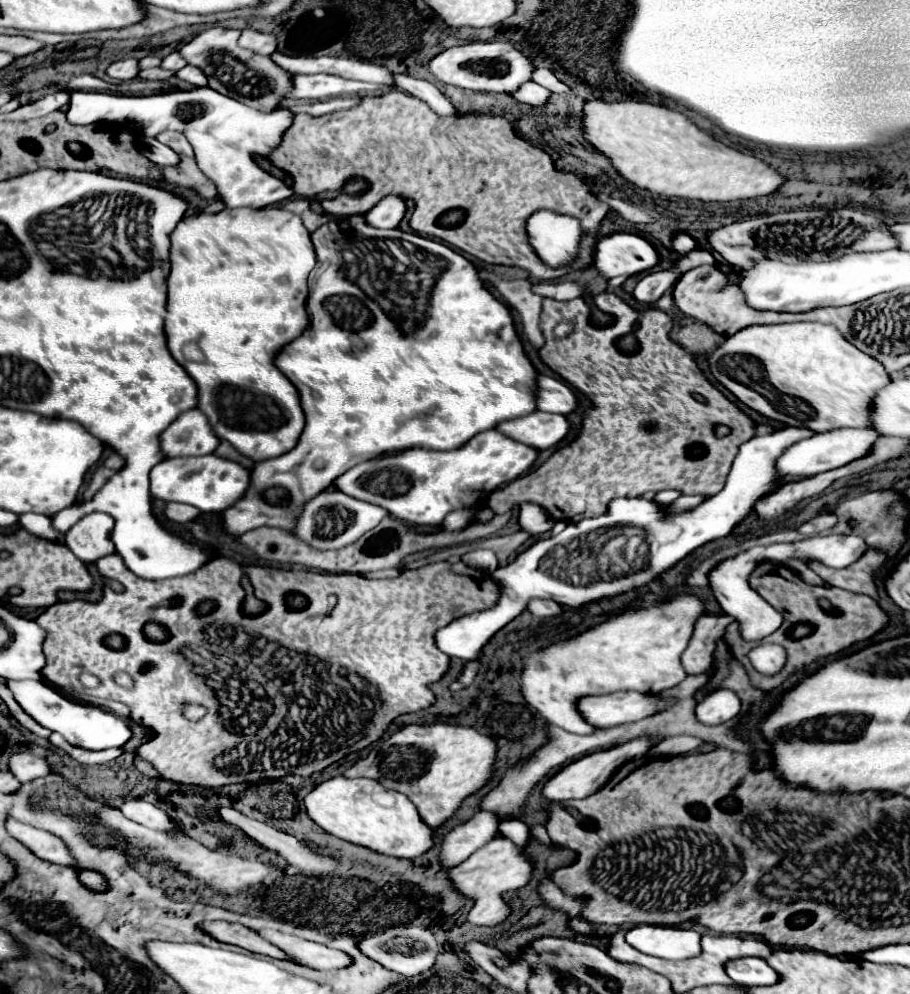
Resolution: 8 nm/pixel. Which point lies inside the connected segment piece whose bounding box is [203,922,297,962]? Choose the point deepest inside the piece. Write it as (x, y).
(236, 934)

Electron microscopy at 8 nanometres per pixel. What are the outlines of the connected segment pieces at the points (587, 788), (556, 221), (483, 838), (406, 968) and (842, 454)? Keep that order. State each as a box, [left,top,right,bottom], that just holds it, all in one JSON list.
[[543,742,649,800],[527,210,583,268],[441,810,503,864],[359,924,439,976],[777,428,881,478]]

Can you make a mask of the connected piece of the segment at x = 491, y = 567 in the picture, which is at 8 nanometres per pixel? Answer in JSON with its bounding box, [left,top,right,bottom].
[461,550,497,572]

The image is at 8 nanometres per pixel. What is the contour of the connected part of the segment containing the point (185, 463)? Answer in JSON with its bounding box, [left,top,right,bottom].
[151,454,249,512]

